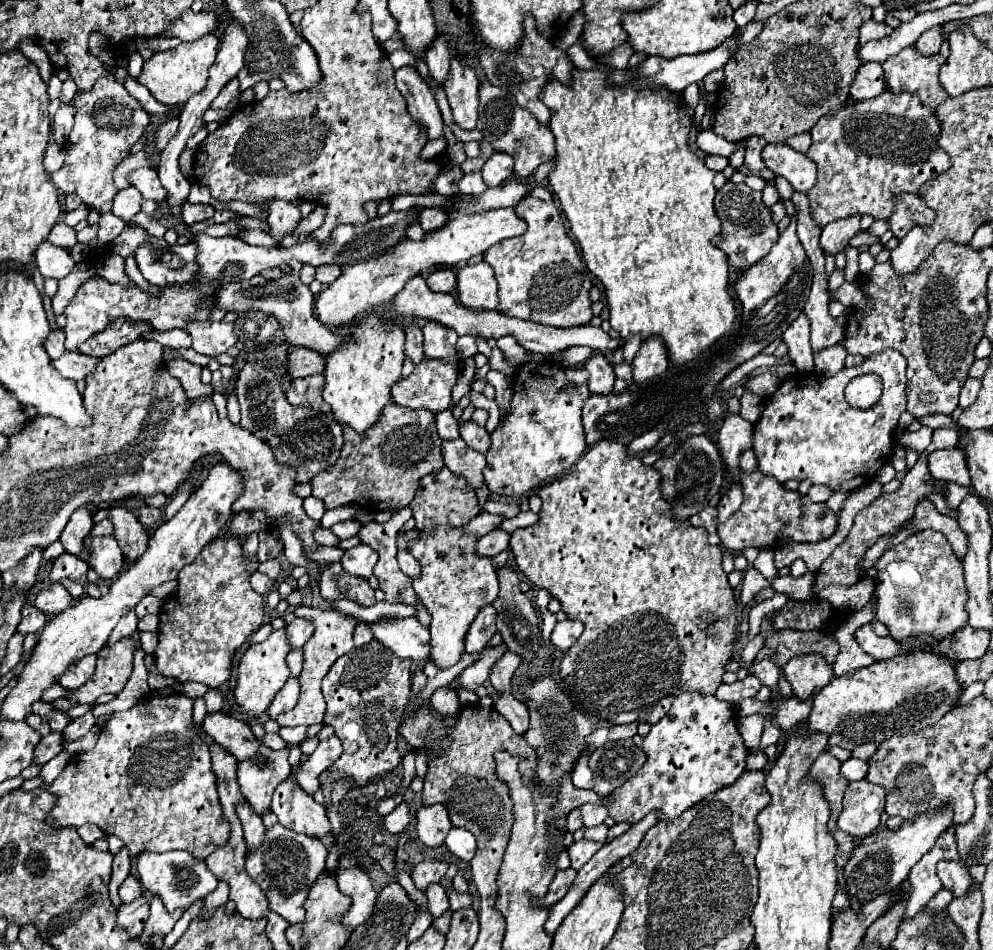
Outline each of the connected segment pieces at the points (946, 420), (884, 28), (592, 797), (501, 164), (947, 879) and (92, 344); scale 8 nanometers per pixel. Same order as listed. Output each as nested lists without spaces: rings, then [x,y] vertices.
[[[929,414],[929,416],[925,416],[925,418],[917,420],[917,422],[921,422],[923,426],[929,426],[929,428],[933,428],[933,430],[955,424],[955,420],[953,420],[951,416],[947,416],[947,414]]]
[[[867,20],[863,26],[861,26],[861,36],[859,36],[859,44],[865,44],[869,40],[879,40],[879,38],[885,38],[887,34],[891,34],[893,28],[887,26],[885,22],[875,22],[875,20]]]
[[[565,774],[563,780],[559,782],[559,804],[553,808],[553,818],[559,816],[559,812],[567,814],[577,806],[583,804],[603,805],[603,799],[599,797],[593,790],[579,790],[571,784],[571,778]]]
[[[495,152],[483,164],[481,172],[483,172],[483,180],[487,182],[487,186],[499,186],[513,176],[513,158],[509,154]]]
[[[939,860],[937,874],[943,882],[943,888],[953,890],[955,896],[963,896],[971,888],[971,874],[959,860]]]
[[[117,320],[115,324],[111,324],[111,328],[99,332],[99,336],[93,336],[85,344],[81,344],[79,352],[85,356],[105,358],[113,354],[117,348],[141,338],[141,334],[145,332],[151,332],[145,324],[127,324],[127,320]]]

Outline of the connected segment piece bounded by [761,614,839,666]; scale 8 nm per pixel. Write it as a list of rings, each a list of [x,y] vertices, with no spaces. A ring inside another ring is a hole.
[[[773,614],[763,620],[761,624],[761,634],[767,636],[767,646],[775,648],[775,654],[771,656],[775,664],[785,666],[787,660],[791,660],[797,654],[821,654],[827,664],[833,664],[837,654],[839,654],[839,644],[829,636],[829,626],[823,626],[821,630],[811,630],[811,632],[797,632],[797,630],[783,630],[775,632],[773,624]]]

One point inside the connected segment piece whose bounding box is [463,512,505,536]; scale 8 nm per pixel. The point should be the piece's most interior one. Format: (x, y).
(484, 523)

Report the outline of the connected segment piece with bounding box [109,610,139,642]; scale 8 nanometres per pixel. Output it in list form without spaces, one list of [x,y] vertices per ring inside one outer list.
[[[129,610],[121,620],[119,620],[119,624],[115,626],[115,630],[113,630],[113,634],[111,634],[111,642],[115,642],[115,640],[119,640],[119,638],[123,638],[123,636],[131,636],[135,630],[137,630],[137,614],[135,614],[135,610]]]

